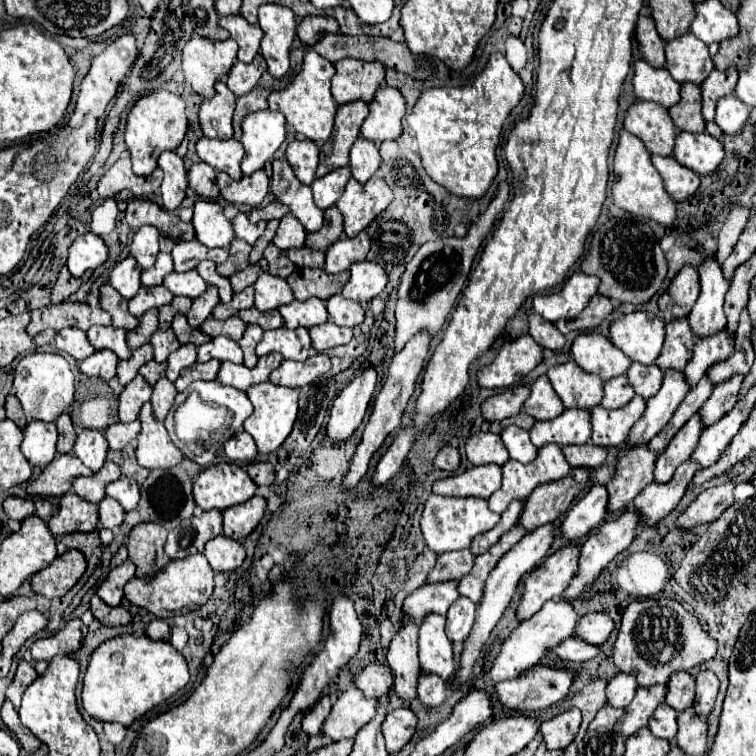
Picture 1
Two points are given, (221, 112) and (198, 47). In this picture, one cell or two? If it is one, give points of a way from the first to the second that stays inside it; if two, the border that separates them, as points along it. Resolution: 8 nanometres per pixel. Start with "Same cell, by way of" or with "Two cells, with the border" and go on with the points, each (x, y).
Two cells, with the border (203, 99), (211, 98), (215, 94), (215, 83), (219, 79), (224, 78)

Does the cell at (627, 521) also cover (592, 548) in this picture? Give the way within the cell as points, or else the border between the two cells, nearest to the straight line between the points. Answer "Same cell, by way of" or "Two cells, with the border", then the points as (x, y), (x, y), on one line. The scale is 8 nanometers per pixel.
Same cell, by way of (610, 543)

